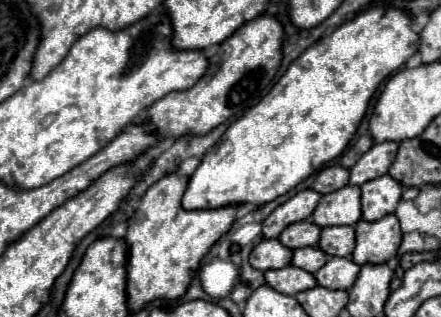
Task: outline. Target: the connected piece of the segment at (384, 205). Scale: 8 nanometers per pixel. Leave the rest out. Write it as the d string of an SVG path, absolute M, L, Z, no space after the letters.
M384 174L364 182L360 190L362 190L362 218L378 220L386 216L386 212L396 210L404 186L390 174Z

